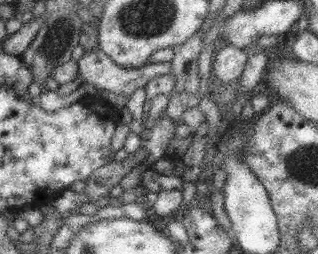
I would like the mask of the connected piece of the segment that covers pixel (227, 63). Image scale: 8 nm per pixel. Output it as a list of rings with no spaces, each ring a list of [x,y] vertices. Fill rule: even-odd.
[[[218,45],[211,60],[210,72],[221,83],[234,81],[242,73],[250,54],[248,48],[238,49],[231,45]]]

